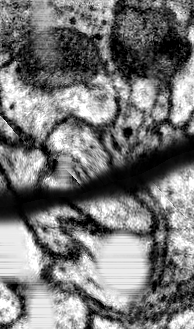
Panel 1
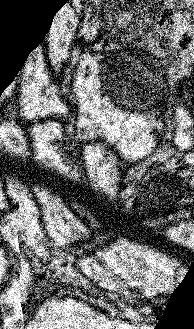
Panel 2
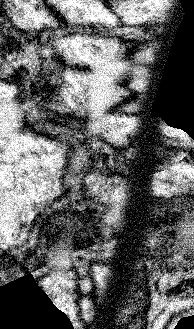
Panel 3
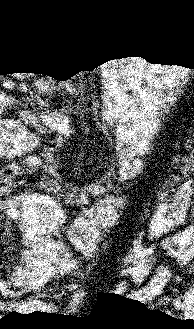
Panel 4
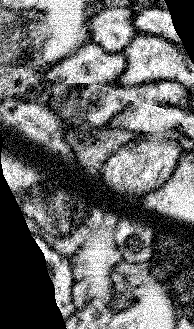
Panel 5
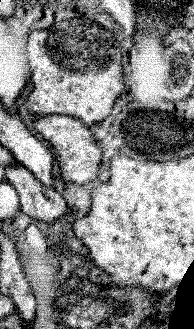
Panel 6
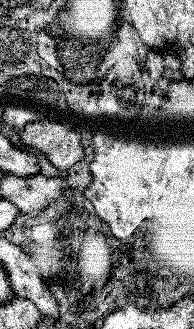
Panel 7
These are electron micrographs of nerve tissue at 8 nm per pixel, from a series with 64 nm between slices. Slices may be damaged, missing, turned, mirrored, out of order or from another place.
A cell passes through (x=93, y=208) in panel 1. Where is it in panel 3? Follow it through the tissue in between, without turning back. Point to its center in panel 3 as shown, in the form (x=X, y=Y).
(x=118, y=130)

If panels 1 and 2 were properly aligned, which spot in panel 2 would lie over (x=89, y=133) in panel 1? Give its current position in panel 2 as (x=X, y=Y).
(x=119, y=176)

